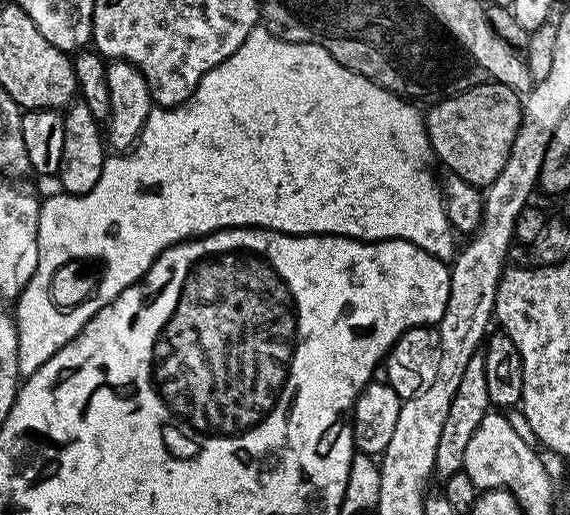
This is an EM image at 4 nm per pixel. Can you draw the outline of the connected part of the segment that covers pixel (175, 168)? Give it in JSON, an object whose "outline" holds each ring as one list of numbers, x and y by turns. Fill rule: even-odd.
{"outline":[[264,26,253,28,248,38,240,42,240,46,231,56,220,62,220,66,208,70,204,78,200,78,196,90,183,104,176,108,151,107,138,136,138,143,121,154,107,155,104,170,100,170,100,182,96,182,96,186,92,186,88,194,57,194,58,196,50,196,41,201,38,209,36,270,16,301,20,338,19,377,31,376,36,370,40,370,40,366,44,366,44,362,48,362,48,358,52,358,52,354,56,354,56,350,72,342,72,338,76,338,76,334,84,330,86,323,101,308,108,306,121,292,128,290,128,286,140,280,164,250,174,244,181,244,183,240,193,240,210,232,218,232,222,228,266,228,270,232,283,232,293,236,347,236,353,240,403,240,420,246,420,250,432,254,440,261,453,261,456,255,456,233,451,228,446,213,439,177,430,173,432,149,423,113,418,113,418,108,417,103,348,70,319,44,293,44,280,39,279,36,273,36]]}

